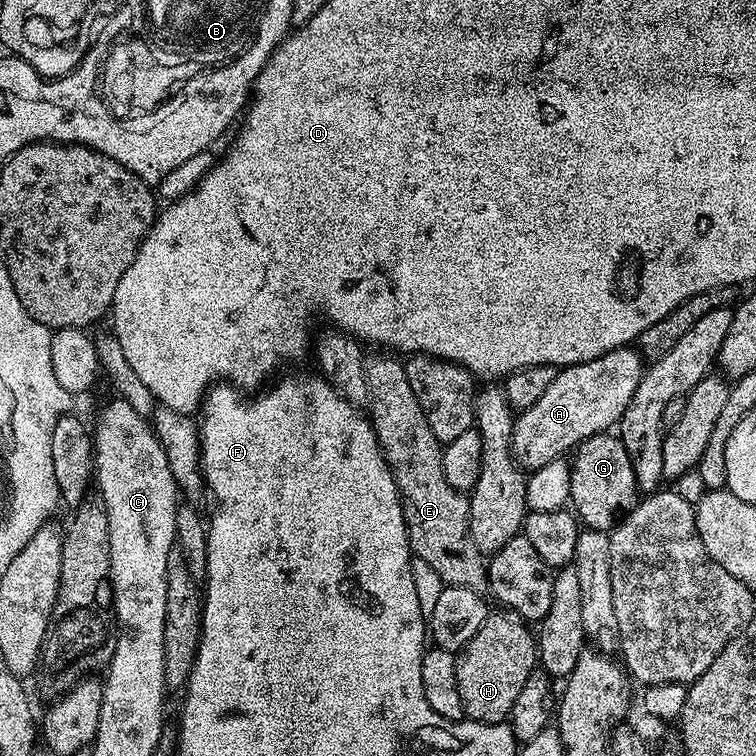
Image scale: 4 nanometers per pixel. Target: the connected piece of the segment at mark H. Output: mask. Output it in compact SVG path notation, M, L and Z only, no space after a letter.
M489 614L486 622L478 626L478 634L466 642L456 657L456 673L458 674L458 695L462 698L462 706L467 719L477 720L483 724L499 724L505 718L511 717L512 707L517 701L527 678L538 667L538 653L536 650L536 637L533 629L525 621L512 614L496 616Z

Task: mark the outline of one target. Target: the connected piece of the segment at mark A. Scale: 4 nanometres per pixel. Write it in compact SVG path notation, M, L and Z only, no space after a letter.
M632 346L616 348L612 352L602 354L602 358L594 358L585 364L561 367L554 382L546 386L546 394L542 394L542 398L538 398L534 406L515 417L512 425L512 455L516 457L517 464L524 470L541 468L546 466L546 462L554 462L571 453L583 440L607 433L611 424L612 427L619 425L626 406L630 406L630 398L634 398L638 390L638 382L644 376L645 367L645 361L639 351Z

